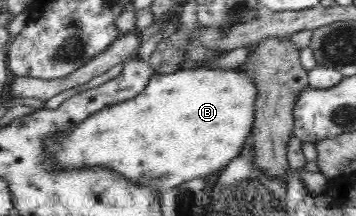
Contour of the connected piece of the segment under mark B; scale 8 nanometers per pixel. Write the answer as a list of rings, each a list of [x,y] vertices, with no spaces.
[[[196,68],[196,70],[184,69],[168,74],[155,72],[146,88],[139,95],[117,105],[109,106],[108,110],[102,109],[95,112],[92,118],[88,118],[88,122],[79,122],[80,128],[72,130],[72,134],[68,134],[68,138],[52,137],[52,142],[48,142],[48,154],[52,154],[52,158],[56,158],[56,162],[60,162],[60,166],[112,166],[112,171],[124,175],[124,178],[132,180],[132,183],[144,184],[144,187],[154,187],[162,195],[169,189],[176,189],[192,180],[208,177],[212,172],[224,169],[234,158],[242,154],[243,148],[250,140],[255,119],[256,95],[257,88],[254,86],[253,80],[242,72],[236,72],[236,69]]]

